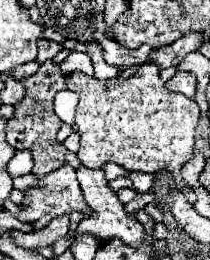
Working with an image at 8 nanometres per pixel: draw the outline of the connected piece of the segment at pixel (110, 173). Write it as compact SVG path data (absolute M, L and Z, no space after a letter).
M105 164L105 166L103 166L103 172L105 172L105 178L107 178L109 182L115 180L115 178L119 178L119 176L129 176L129 170L121 168L119 164Z

